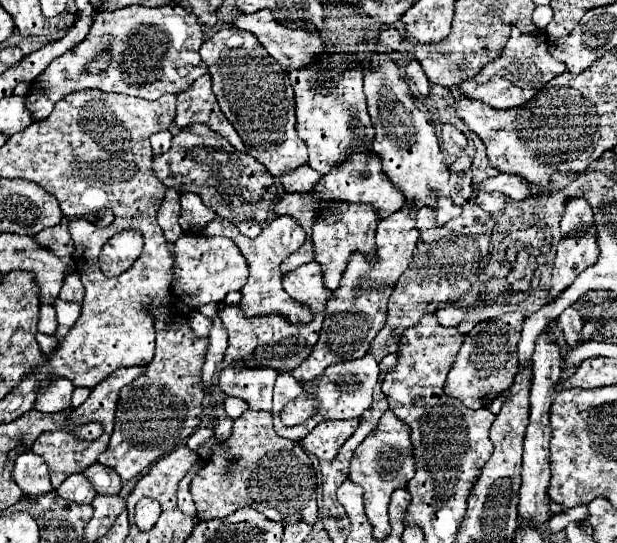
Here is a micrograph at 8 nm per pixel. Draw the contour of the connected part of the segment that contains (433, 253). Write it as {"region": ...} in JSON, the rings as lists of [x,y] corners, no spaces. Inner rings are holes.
{"region":[[[457,160],[451,166],[451,180],[449,186],[453,186],[453,202],[461,204],[463,214],[443,226],[435,224],[435,210],[433,208],[419,208],[417,210],[417,228],[421,230],[417,248],[413,252],[409,268],[401,274],[399,282],[393,288],[393,294],[389,298],[389,312],[387,322],[383,330],[375,336],[371,342],[371,352],[377,360],[397,350],[397,340],[401,338],[401,332],[415,326],[419,318],[425,314],[435,314],[441,304],[457,302],[467,292],[473,290],[473,286],[483,276],[483,266],[489,262],[489,238],[493,230],[493,218],[481,210],[477,204],[471,204],[475,200],[475,194],[471,190],[471,168],[469,162],[459,164]]]}

